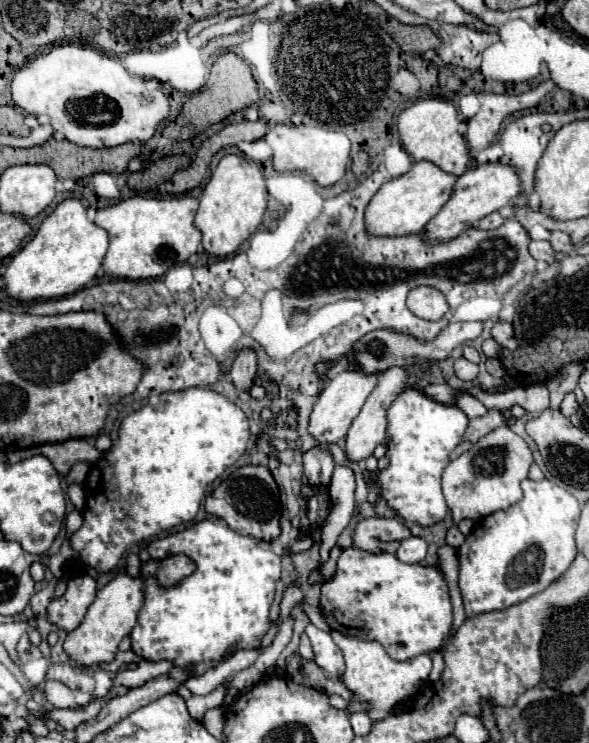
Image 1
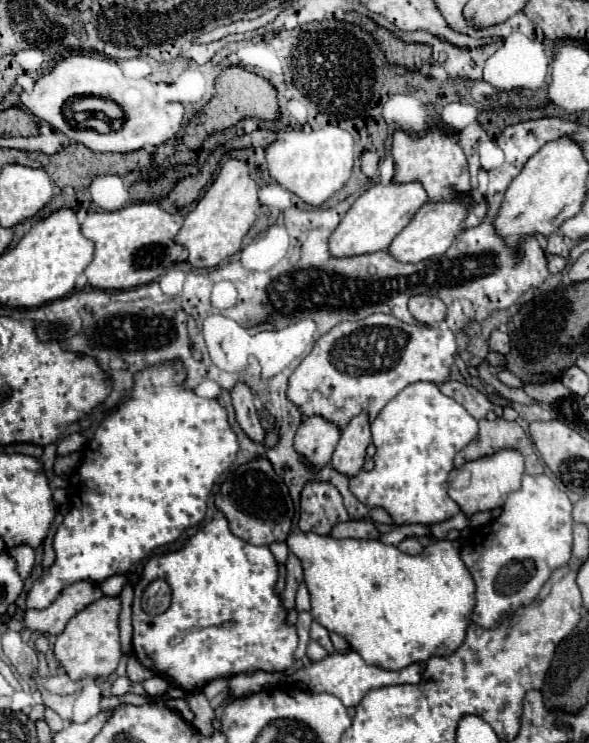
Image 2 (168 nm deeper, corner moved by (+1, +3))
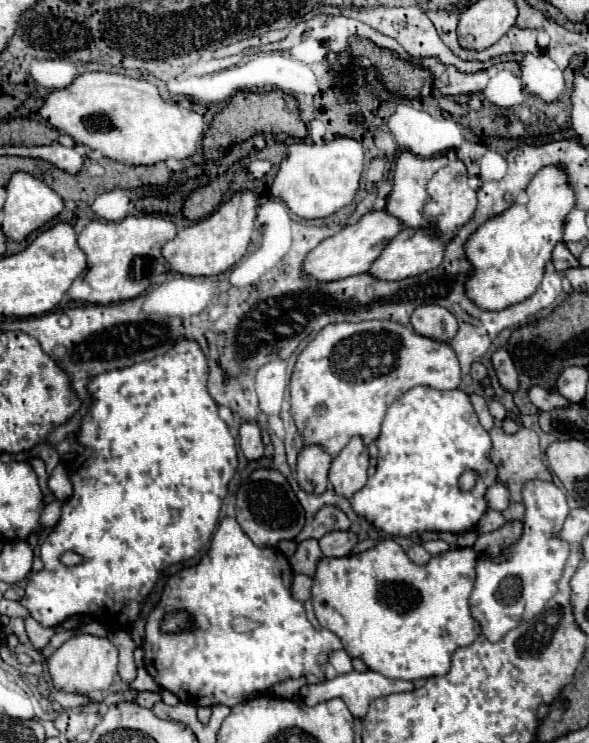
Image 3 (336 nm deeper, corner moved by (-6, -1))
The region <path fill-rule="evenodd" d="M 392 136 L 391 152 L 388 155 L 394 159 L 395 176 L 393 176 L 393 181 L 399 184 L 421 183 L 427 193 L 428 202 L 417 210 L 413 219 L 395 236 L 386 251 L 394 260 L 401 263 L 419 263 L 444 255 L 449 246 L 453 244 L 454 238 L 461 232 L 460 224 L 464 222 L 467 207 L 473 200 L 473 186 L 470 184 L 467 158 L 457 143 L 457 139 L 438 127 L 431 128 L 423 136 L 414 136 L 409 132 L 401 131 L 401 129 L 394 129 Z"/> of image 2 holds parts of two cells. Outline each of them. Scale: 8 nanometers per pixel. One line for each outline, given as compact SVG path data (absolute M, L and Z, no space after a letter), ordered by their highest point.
M438 127L431 128L423 136L414 136L401 129L394 129L392 136L391 152L388 155L394 159L395 183L421 183L427 193L428 203L473 198L467 158L455 137L451 137Z
M457 198L451 202L425 203L407 226L395 236L386 251L401 263L419 263L444 255L453 244L454 238L461 232L460 224L464 222L467 207L471 205L472 200L473 198Z

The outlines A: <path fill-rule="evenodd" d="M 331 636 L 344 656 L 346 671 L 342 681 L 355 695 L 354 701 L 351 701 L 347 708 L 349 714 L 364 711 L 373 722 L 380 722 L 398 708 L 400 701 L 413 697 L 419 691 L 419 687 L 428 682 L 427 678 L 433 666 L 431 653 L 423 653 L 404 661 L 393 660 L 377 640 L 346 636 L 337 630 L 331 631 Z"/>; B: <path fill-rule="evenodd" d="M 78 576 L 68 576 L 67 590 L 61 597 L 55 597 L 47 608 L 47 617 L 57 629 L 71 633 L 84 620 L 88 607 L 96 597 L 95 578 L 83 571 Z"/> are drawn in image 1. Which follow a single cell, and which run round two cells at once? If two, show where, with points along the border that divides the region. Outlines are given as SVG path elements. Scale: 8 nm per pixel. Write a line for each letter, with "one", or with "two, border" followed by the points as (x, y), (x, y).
A: one
B: one

